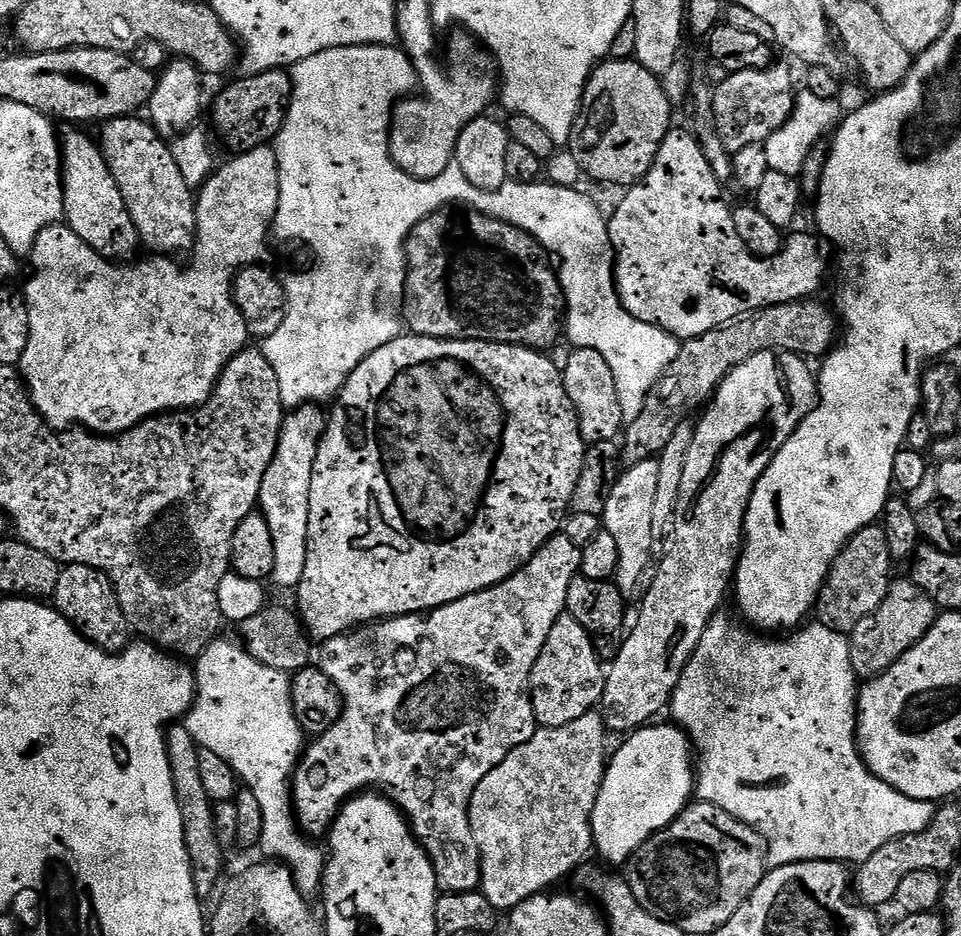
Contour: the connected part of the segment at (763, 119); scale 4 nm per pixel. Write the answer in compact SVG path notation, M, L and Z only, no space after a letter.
M780 62L773 63L770 68L762 70L742 70L723 77L720 85L715 85L712 94L712 109L716 115L716 129L718 138L722 138L722 146L730 153L738 153L746 146L763 144L774 134L774 130L781 128L790 118L796 108L797 93L792 92L792 72Z

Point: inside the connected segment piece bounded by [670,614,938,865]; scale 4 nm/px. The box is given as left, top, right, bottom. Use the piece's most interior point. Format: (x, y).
(773, 722)

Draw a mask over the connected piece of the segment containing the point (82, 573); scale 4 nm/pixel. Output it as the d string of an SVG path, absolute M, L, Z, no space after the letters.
M81 564L61 567L54 607L92 644L107 648L109 652L118 652L128 647L130 629L122 614L122 606L118 602L116 591L103 572Z

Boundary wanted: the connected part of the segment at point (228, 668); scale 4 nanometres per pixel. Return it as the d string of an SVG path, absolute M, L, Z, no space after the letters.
M217 638L195 661L196 699L192 708L183 717L183 724L190 734L194 734L197 744L206 752L218 754L222 762L226 762L236 771L237 781L249 788L258 798L258 806L262 810L262 838L258 845L269 861L279 862L292 872L298 890L305 898L321 891L324 882L324 866L326 852L320 848L315 839L309 838L300 831L299 823L294 819L292 806L292 776L296 773L301 755L306 747L306 733L298 726L298 718L294 718L292 705L292 681L289 673L279 672L262 662L258 662L235 639Z

